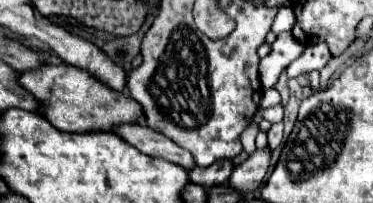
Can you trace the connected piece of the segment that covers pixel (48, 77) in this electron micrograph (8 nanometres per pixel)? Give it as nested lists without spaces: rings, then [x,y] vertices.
[[[44,65],[36,71],[26,71],[20,75],[20,85],[28,89],[38,101],[46,103],[44,117],[60,131],[86,133],[86,131],[112,131],[116,125],[138,123],[144,115],[140,105],[120,91],[104,85],[88,71],[72,65]]]

